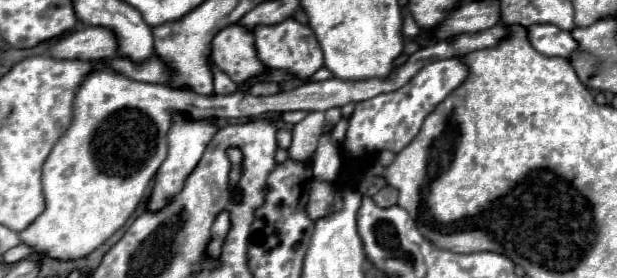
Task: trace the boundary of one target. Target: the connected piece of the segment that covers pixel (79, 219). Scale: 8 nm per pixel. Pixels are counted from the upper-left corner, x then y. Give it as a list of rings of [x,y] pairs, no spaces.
[[[503,24],[487,28],[485,32],[457,34],[455,38],[441,40],[419,48],[409,60],[397,66],[393,80],[323,80],[303,84],[291,92],[279,92],[273,96],[253,96],[249,92],[233,92],[223,96],[197,96],[195,92],[175,90],[163,84],[145,84],[125,78],[111,68],[97,66],[91,76],[79,86],[73,102],[73,122],[69,130],[53,146],[43,164],[43,196],[45,210],[33,224],[19,232],[19,240],[29,244],[35,254],[45,252],[45,258],[77,260],[99,248],[113,232],[117,232],[137,204],[149,190],[149,182],[157,174],[157,168],[167,156],[167,132],[173,112],[189,112],[189,116],[217,116],[217,120],[251,118],[267,112],[289,110],[329,110],[333,106],[345,106],[349,102],[369,100],[383,92],[395,92],[405,86],[423,66],[443,58],[461,58],[469,52],[493,48],[501,40],[509,38],[511,30]]]

